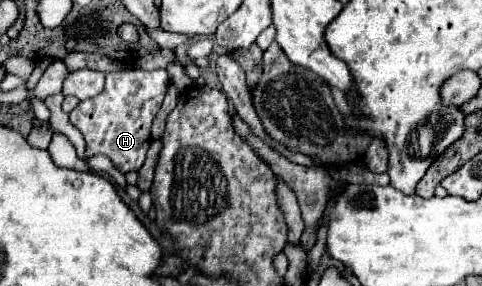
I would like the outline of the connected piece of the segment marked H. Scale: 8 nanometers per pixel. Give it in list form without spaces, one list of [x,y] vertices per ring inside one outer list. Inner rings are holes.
[[[125,70],[107,74],[103,92],[95,98],[79,102],[79,106],[69,114],[71,124],[83,134],[87,142],[89,156],[103,154],[119,172],[137,172],[149,150],[151,122],[163,104],[167,86],[169,76],[165,70]]]

